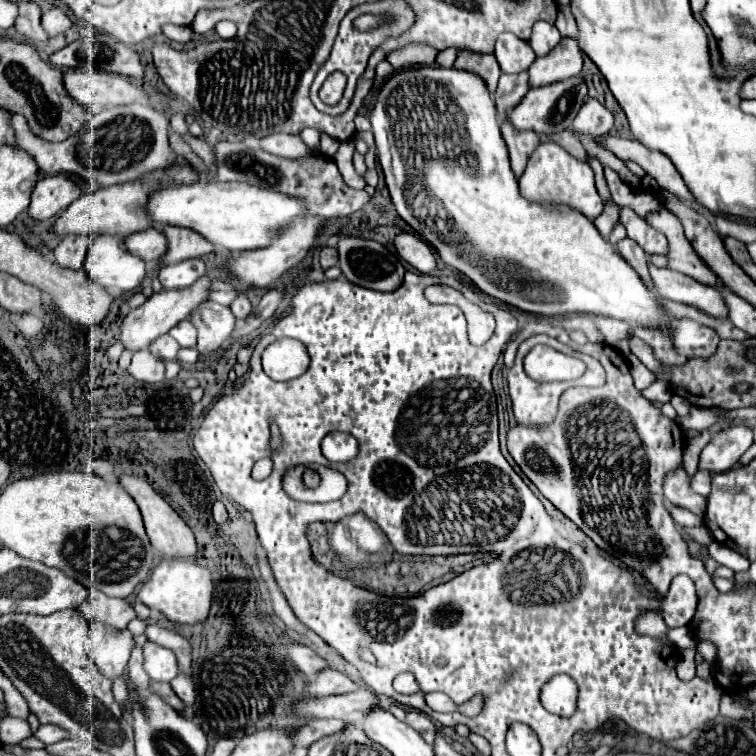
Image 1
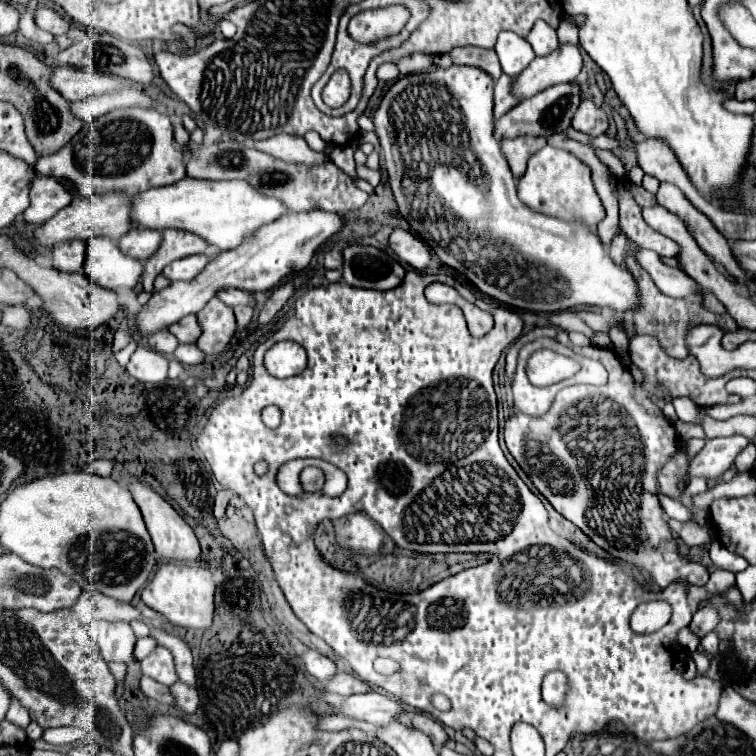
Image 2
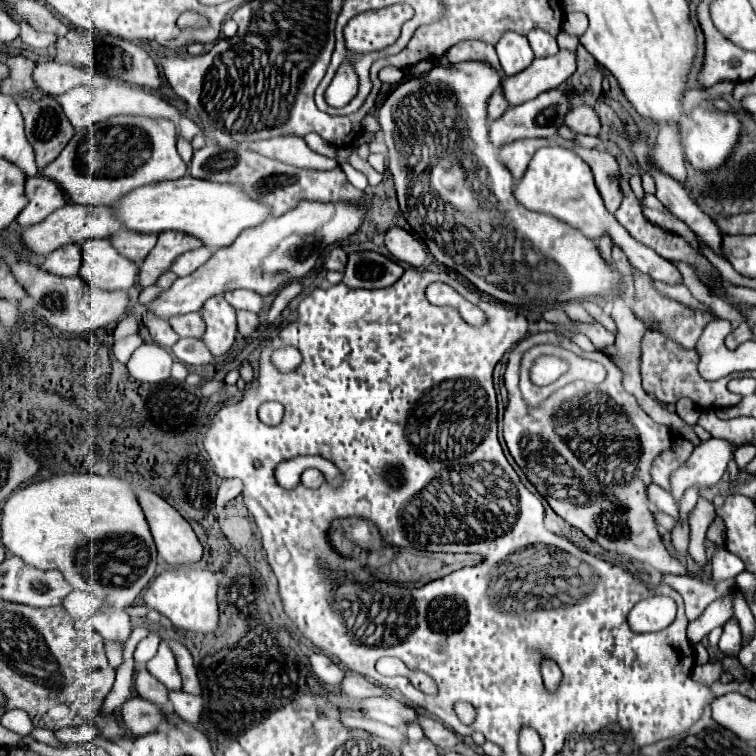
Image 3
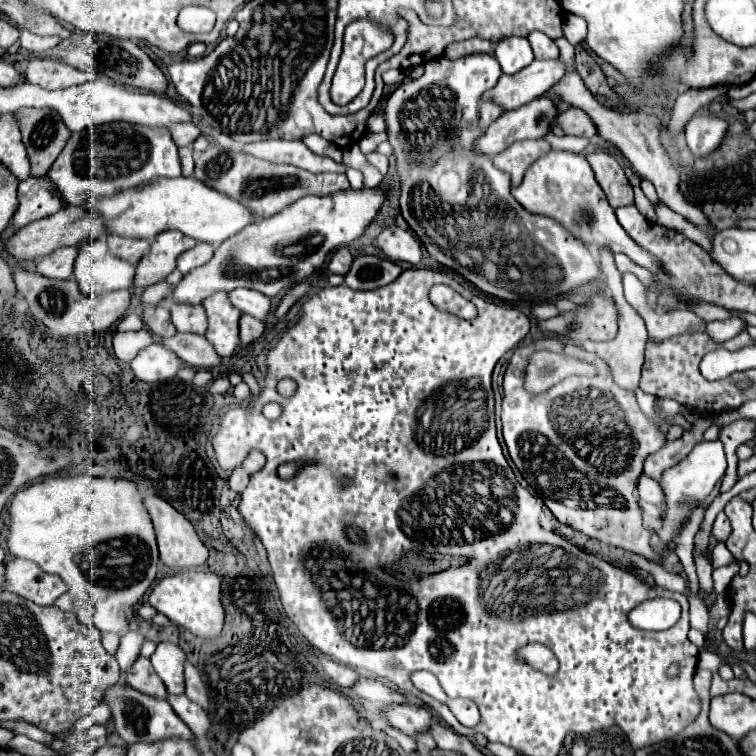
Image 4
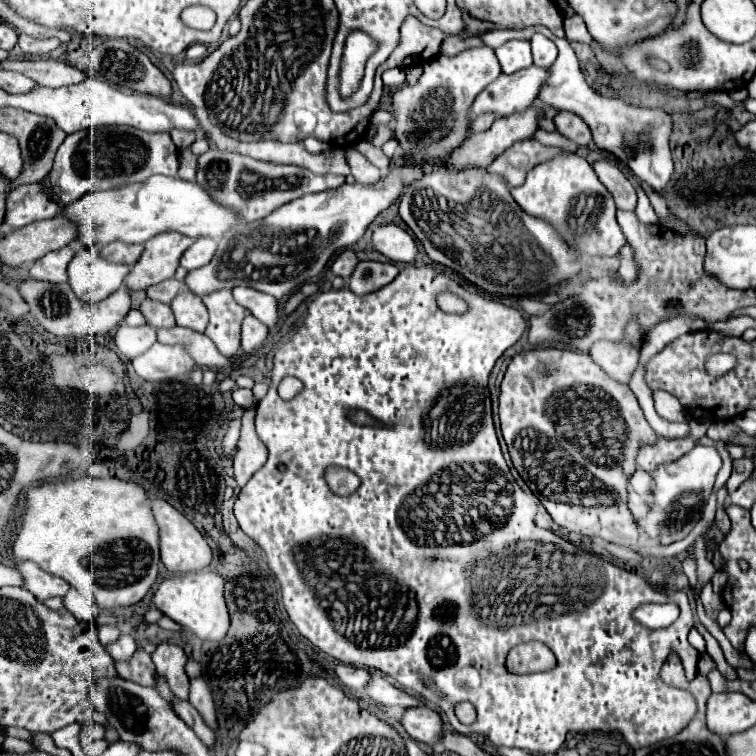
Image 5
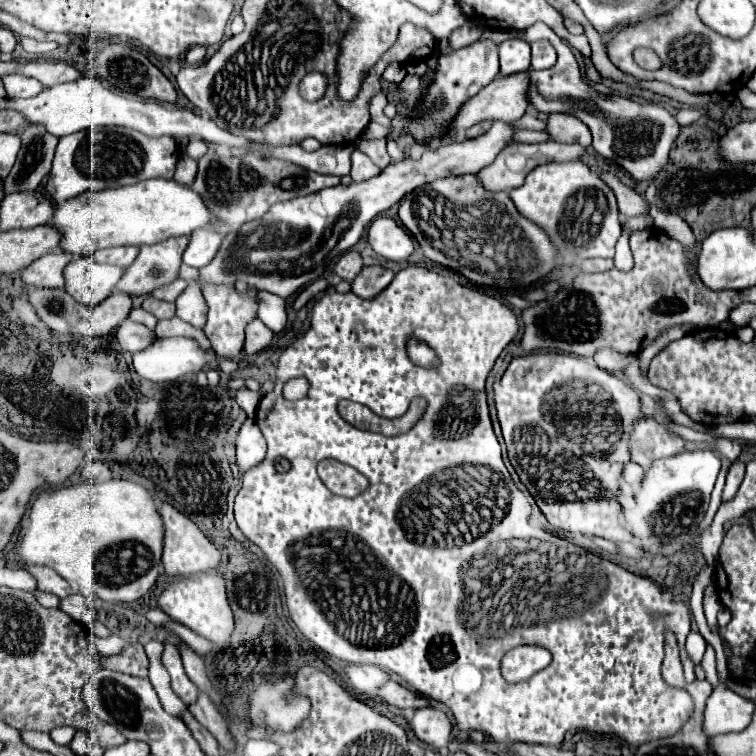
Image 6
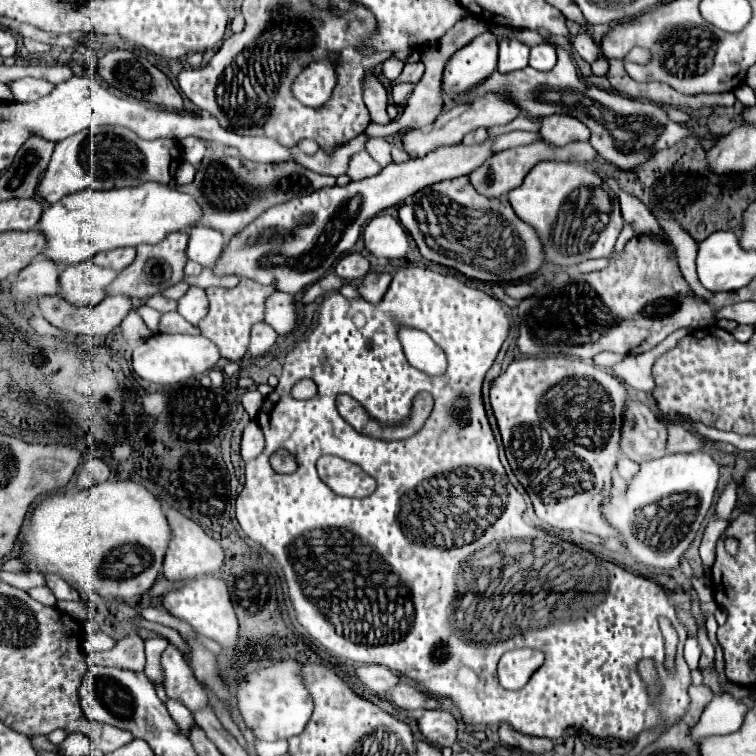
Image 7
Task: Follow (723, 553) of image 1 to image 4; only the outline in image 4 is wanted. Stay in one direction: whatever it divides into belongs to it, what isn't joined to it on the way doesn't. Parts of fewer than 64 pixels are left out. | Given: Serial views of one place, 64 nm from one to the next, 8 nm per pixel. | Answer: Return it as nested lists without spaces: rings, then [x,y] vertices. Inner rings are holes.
[[[730,564],[730,566],[724,566],[724,568],[716,568],[712,572],[712,578],[714,578],[714,592],[716,594],[722,594],[726,592],[730,580],[734,578],[734,574],[738,572],[738,564]]]

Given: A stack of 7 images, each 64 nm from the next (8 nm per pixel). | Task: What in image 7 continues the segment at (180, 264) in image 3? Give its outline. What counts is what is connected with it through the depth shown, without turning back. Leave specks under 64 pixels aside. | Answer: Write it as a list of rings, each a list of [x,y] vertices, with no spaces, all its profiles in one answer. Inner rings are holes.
[[[194,226],[190,230],[190,244],[188,244],[188,258],[200,262],[202,266],[212,266],[220,258],[226,240],[222,232],[206,226]]]

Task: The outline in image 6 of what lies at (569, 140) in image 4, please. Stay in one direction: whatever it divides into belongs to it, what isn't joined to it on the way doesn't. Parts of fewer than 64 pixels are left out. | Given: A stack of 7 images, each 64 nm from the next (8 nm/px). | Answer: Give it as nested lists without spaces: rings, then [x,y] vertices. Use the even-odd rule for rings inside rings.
[[[518,130],[512,138],[512,142],[522,142],[522,144],[532,144],[532,142],[546,142],[548,134],[546,132],[532,132],[532,130]]]

